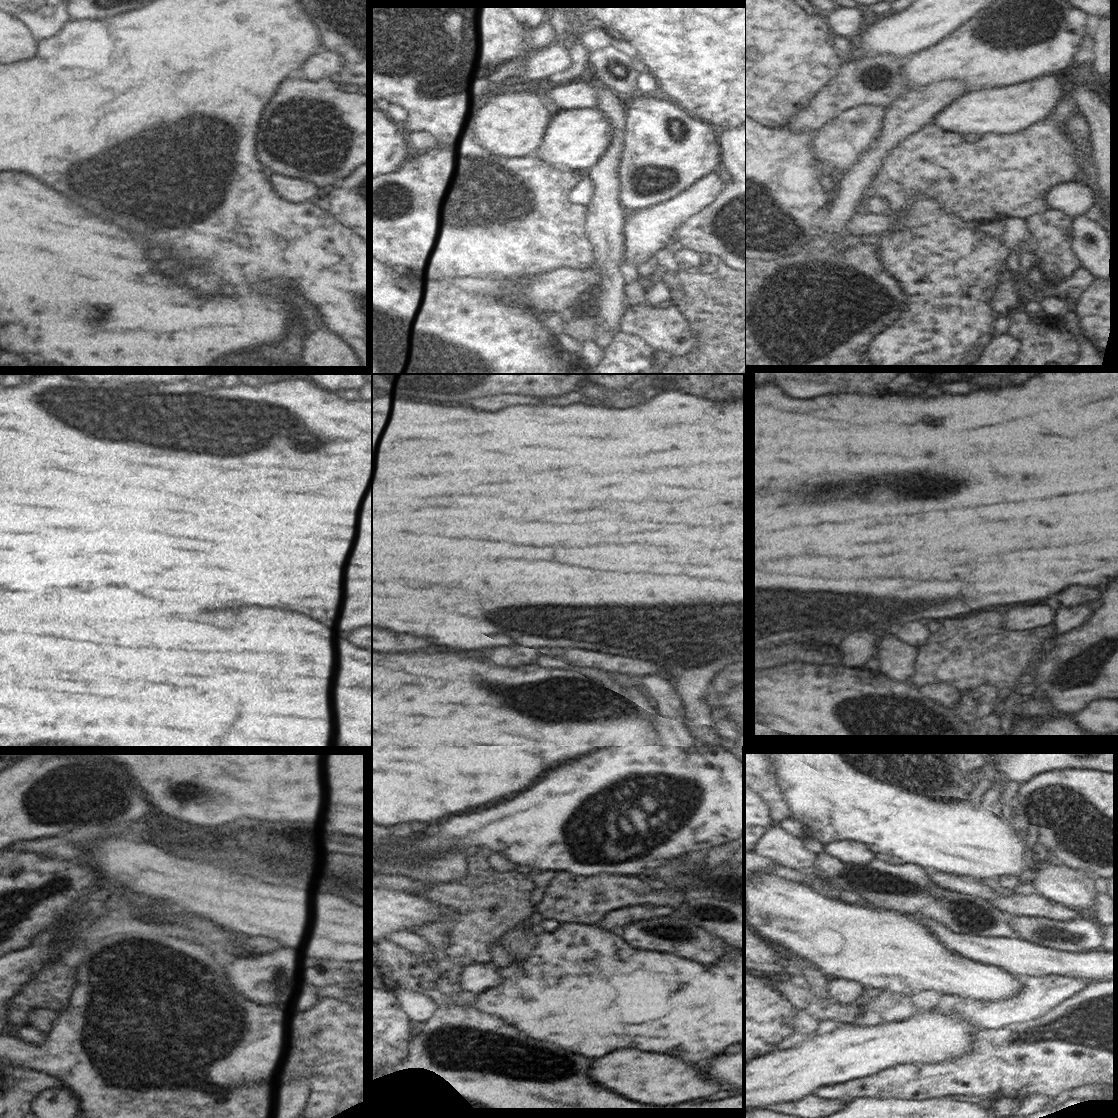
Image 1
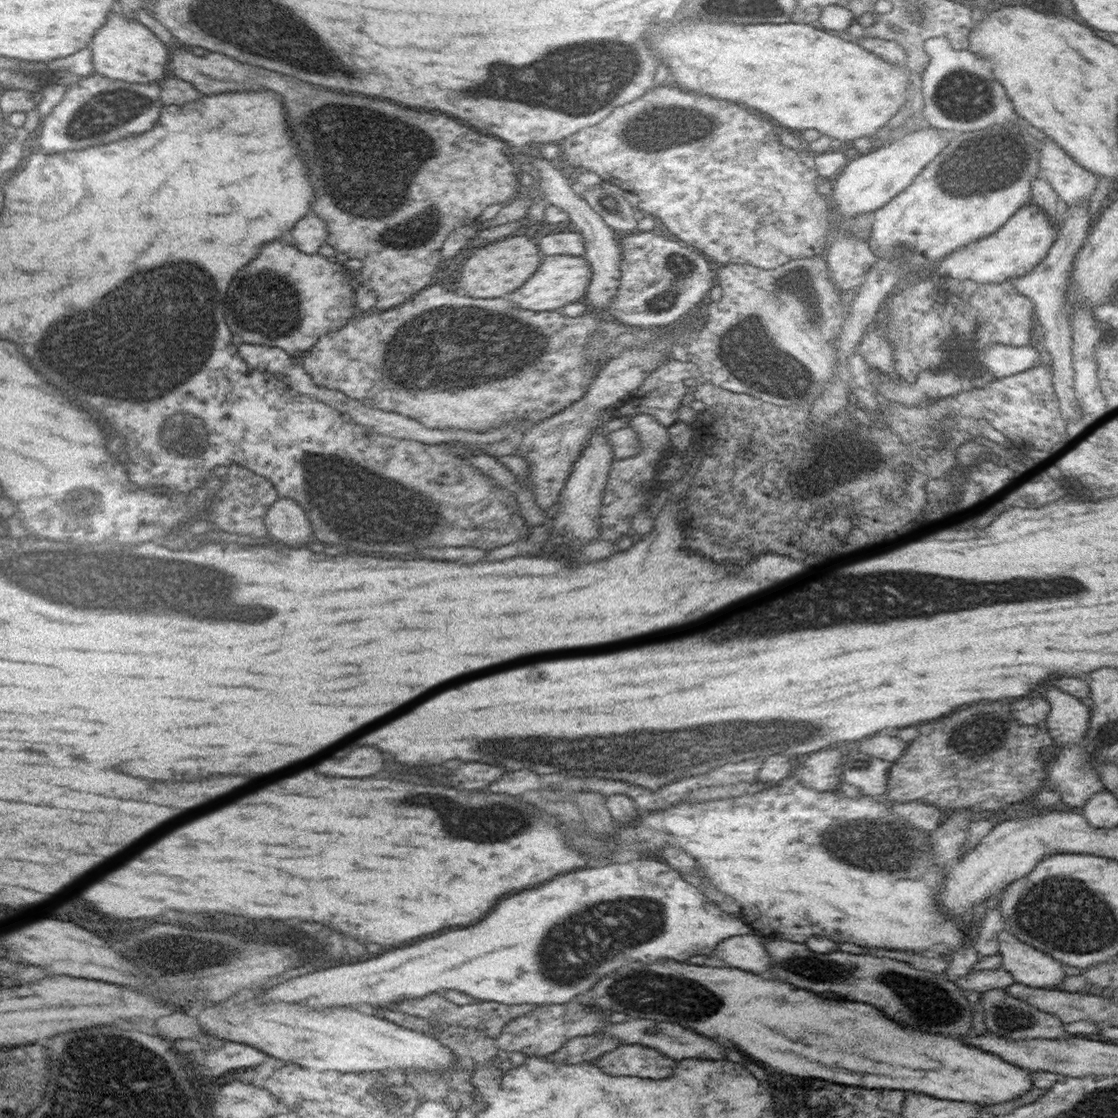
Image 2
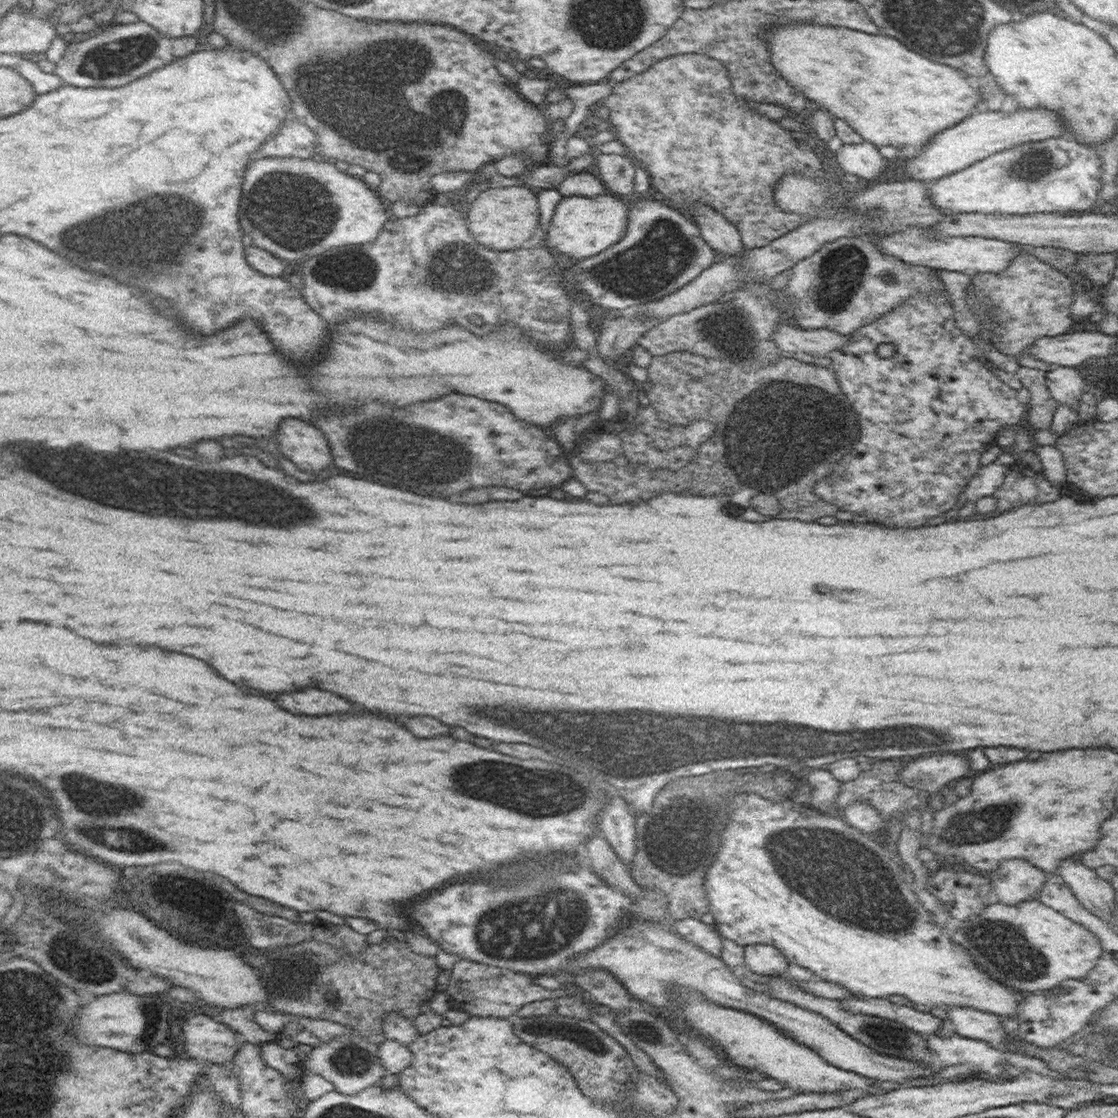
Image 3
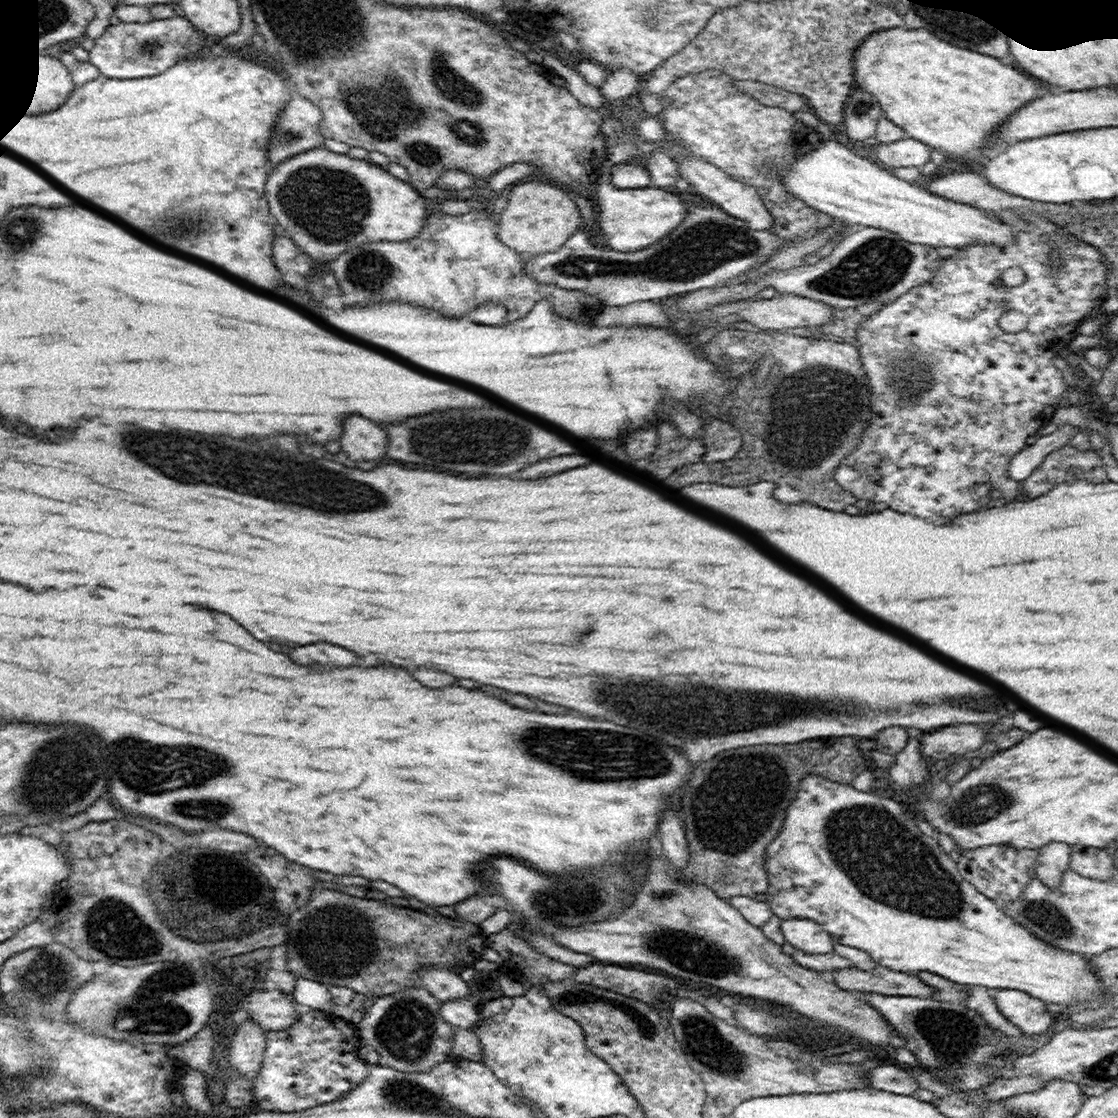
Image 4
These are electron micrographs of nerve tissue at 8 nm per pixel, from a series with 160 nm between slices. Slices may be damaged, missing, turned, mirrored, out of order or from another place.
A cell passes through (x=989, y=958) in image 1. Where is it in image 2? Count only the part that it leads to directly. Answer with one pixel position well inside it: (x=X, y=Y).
(x=1076, y=1056)

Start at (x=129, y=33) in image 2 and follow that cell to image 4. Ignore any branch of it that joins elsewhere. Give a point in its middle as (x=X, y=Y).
(x=213, y=7)

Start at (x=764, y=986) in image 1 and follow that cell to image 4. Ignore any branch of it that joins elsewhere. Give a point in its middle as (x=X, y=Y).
(x=531, y=1048)

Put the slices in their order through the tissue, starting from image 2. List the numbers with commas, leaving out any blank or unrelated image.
2, 1, 3, 4

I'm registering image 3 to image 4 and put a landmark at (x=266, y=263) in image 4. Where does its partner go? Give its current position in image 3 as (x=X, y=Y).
(x=232, y=261)

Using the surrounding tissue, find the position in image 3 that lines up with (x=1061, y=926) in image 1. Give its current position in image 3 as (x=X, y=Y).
(x=955, y=1046)

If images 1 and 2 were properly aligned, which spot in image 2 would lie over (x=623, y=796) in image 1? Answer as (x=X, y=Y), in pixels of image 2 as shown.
(x=578, y=922)

